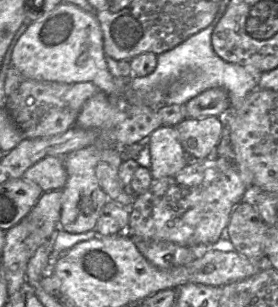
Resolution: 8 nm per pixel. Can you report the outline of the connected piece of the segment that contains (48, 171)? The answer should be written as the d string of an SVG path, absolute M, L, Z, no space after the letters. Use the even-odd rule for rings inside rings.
M46 157L28 168L22 177L37 184L44 192L62 190L67 182L63 157Z

